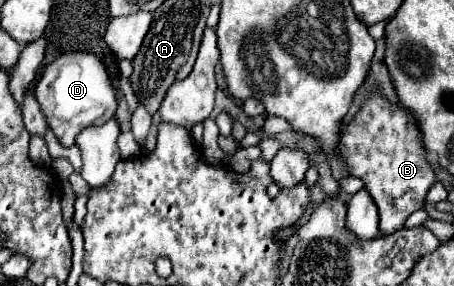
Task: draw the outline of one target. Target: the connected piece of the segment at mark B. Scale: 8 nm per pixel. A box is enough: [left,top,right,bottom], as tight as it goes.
[338,91,436,235]

